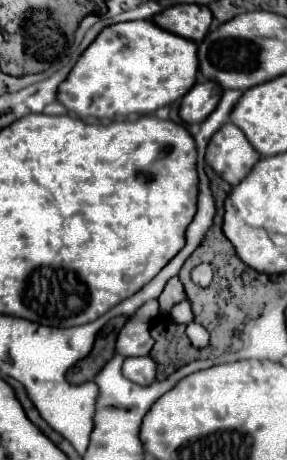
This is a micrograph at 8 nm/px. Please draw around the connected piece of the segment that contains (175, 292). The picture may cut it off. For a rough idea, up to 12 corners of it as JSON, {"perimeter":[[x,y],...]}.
{"perimeter":[[178,276],[168,280],[158,298],[160,310],[170,312],[184,300]]}

